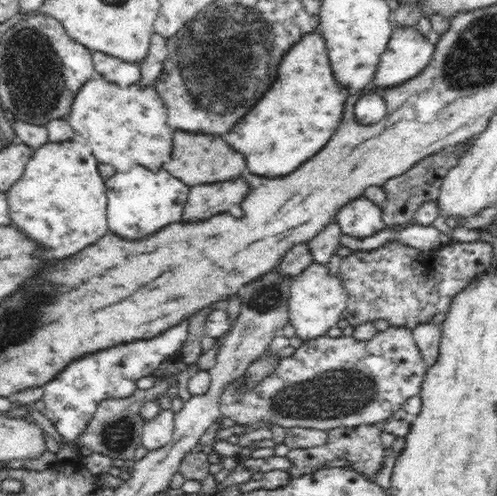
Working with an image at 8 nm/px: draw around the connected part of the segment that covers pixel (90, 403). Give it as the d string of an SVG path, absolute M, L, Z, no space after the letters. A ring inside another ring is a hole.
M182 320L180 324L173 325L152 339L136 340L130 344L125 343L94 355L84 356L81 360L72 360L68 367L42 386L42 400L45 404L43 413L66 441L57 452L59 463L79 462L72 447L76 445L77 436L94 419L99 404L107 399L128 399L128 396L132 396L132 392L136 391L138 378L150 376L156 368L160 368L160 362L174 360L176 356L180 356L188 330L190 320Z

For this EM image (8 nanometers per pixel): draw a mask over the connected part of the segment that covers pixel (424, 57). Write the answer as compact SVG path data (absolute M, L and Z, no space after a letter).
M394 24L391 40L380 56L371 87L381 90L400 87L418 76L431 62L435 45L415 28Z

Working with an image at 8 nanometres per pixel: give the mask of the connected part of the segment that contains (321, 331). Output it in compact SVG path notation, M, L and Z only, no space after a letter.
M314 262L298 277L294 277L294 282L289 289L289 323L294 326L296 335L303 342L318 339L325 336L330 328L336 326L338 321L342 319L347 302L348 293L345 291L341 281L337 277L330 275L328 266Z

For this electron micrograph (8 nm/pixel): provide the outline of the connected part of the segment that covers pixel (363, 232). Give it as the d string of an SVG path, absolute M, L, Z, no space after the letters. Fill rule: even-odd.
M368 198L352 199L335 217L334 222L340 226L343 235L352 238L369 238L384 230L383 206L376 205Z

